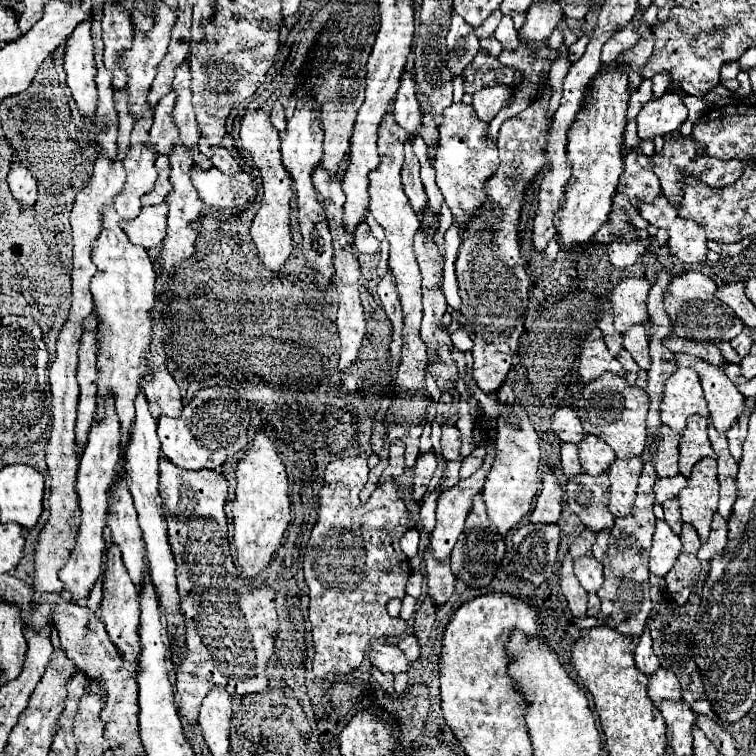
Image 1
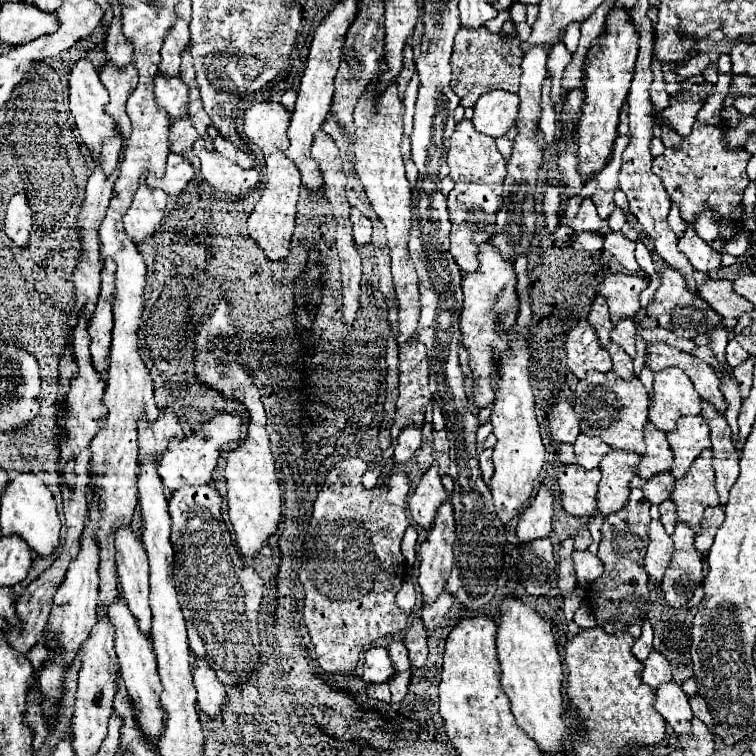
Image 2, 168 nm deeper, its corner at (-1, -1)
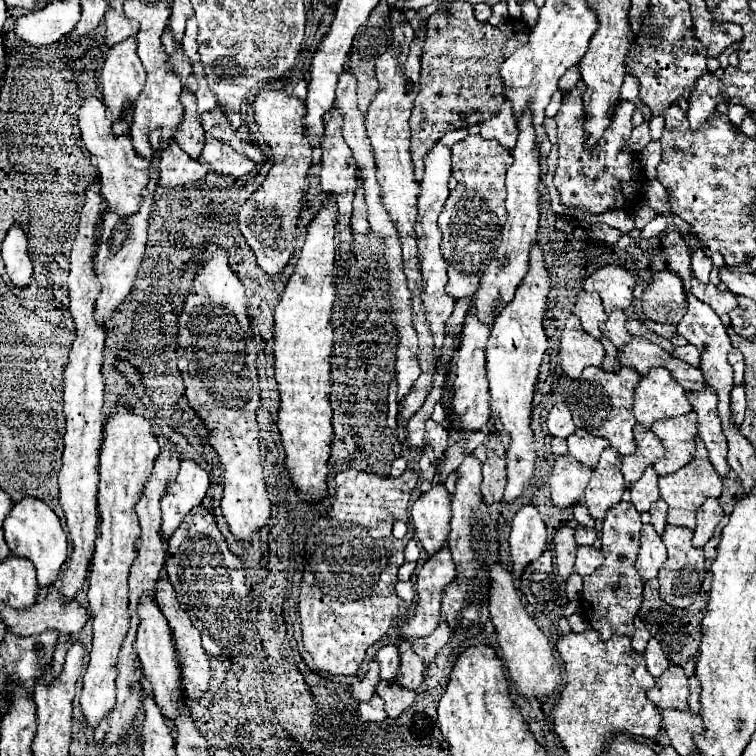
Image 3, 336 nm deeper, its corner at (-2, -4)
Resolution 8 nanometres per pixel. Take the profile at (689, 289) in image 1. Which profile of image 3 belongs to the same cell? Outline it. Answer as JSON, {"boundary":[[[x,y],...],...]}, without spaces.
{"boundary":[[[661,270],[653,276],[641,296],[645,318],[665,324],[679,324],[687,312],[681,280],[671,270]]]}

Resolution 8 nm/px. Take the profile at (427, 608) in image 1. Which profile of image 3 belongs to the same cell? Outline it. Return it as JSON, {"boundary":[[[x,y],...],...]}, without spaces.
{"boundary":[[[401,640],[399,652],[401,652],[401,668],[399,668],[399,672],[397,672],[395,682],[401,684],[401,686],[405,686],[405,688],[417,690],[419,684],[423,682],[425,664],[423,664],[423,660],[413,652],[411,640]]]}

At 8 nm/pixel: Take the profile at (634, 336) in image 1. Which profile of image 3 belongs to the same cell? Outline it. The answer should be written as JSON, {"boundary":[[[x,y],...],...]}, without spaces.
{"boundary":[[[613,310],[607,318],[607,324],[601,326],[603,336],[609,338],[617,348],[625,348],[629,344],[629,340],[633,338],[625,328],[625,320],[627,320],[627,316],[621,310]]]}

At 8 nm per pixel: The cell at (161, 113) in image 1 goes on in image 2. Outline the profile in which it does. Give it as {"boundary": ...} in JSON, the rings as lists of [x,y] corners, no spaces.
{"boundary":[[[162,73],[154,79],[154,95],[158,107],[170,113],[170,119],[176,121],[188,113],[188,85],[180,81],[180,77],[166,77]]]}

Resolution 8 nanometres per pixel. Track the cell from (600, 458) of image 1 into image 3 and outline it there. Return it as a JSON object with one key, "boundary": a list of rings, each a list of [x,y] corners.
{"boundary":[[[577,430],[575,434],[571,434],[567,438],[567,444],[569,444],[569,454],[577,462],[581,462],[589,468],[595,468],[601,452],[609,446],[609,440],[605,440],[601,436],[591,436],[585,430]]]}

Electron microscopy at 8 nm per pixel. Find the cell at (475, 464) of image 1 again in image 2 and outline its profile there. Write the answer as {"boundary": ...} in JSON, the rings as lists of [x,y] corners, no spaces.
{"boundary":[[[480,453],[480,455],[478,455],[478,459],[480,459],[480,469],[482,469],[482,479],[484,479],[486,483],[490,483],[492,473],[494,473],[492,453]]]}

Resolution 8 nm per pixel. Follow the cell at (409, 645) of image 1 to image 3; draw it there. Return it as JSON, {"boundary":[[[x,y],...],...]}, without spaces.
{"boundary":[[[395,644],[383,646],[383,648],[377,650],[375,658],[381,664],[381,680],[395,680],[395,676],[397,676],[395,672],[399,670],[399,662],[401,662],[399,648]]]}

